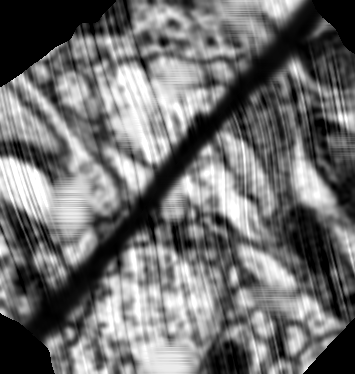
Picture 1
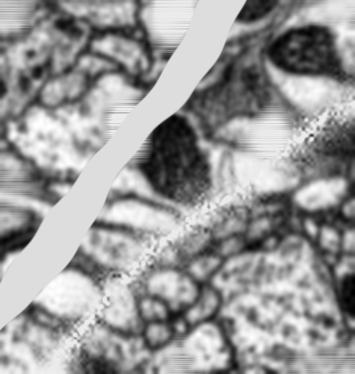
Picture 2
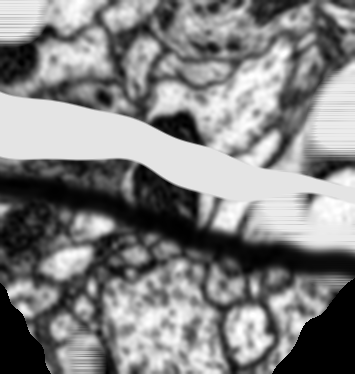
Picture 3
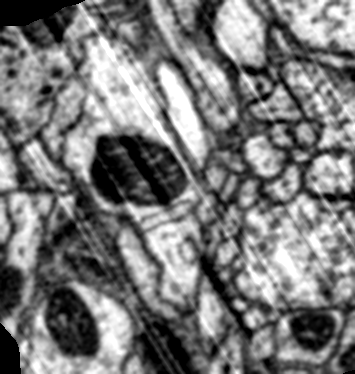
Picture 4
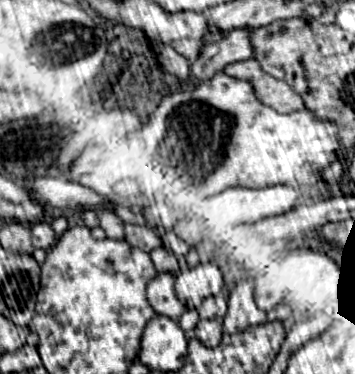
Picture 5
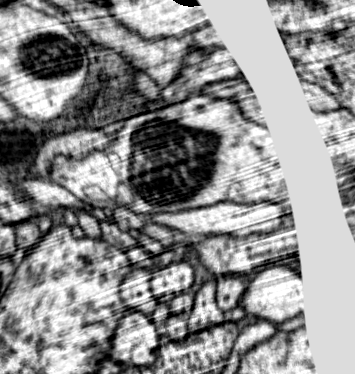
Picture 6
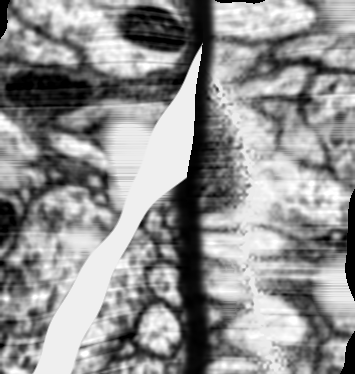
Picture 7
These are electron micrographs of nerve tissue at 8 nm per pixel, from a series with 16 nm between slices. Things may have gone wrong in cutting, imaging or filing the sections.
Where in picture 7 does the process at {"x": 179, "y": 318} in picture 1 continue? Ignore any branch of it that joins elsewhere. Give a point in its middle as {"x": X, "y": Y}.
{"x": 66, "y": 275}

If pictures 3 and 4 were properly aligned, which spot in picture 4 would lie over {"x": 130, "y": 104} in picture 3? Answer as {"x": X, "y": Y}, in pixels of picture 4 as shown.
{"x": 73, "y": 193}

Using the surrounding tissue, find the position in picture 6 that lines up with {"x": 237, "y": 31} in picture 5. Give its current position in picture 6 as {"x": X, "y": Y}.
{"x": 220, "y": 51}

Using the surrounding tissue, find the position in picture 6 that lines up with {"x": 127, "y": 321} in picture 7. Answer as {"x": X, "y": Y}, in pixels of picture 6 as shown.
{"x": 100, "y": 343}

